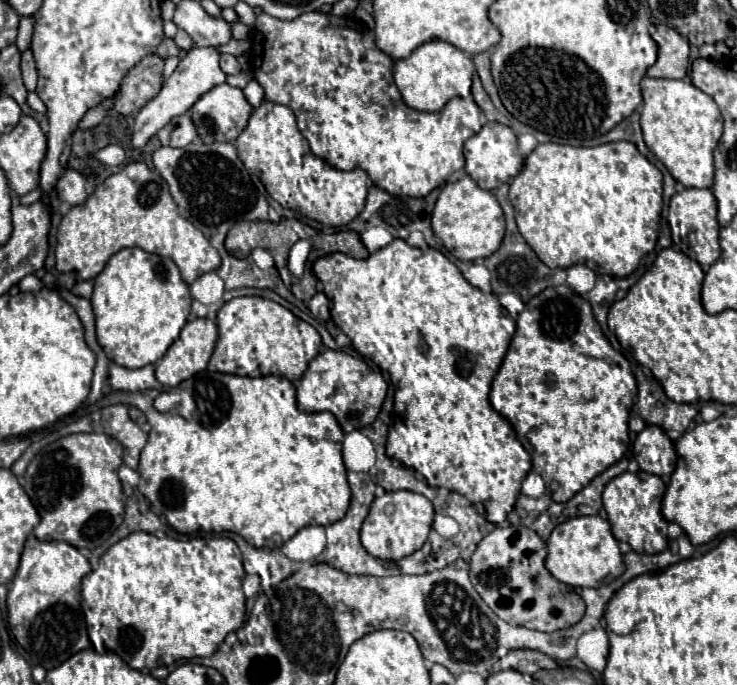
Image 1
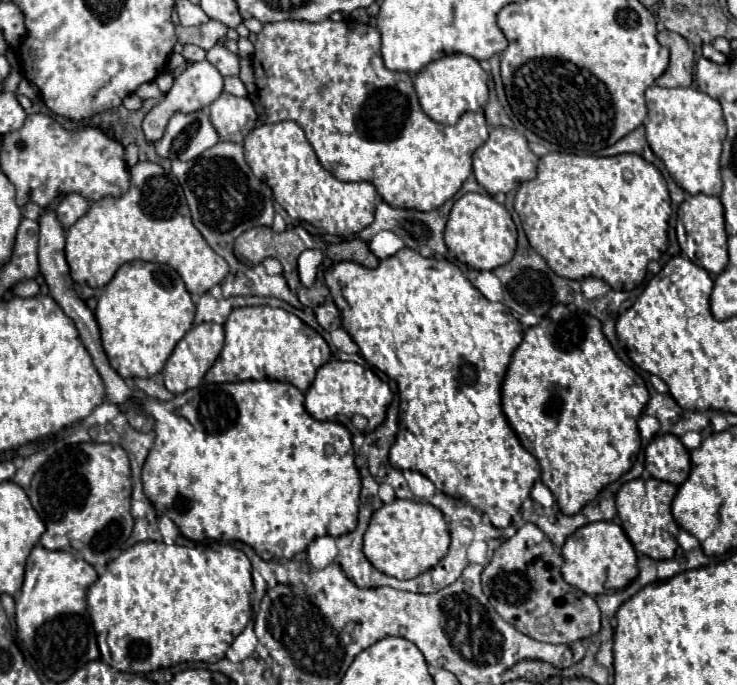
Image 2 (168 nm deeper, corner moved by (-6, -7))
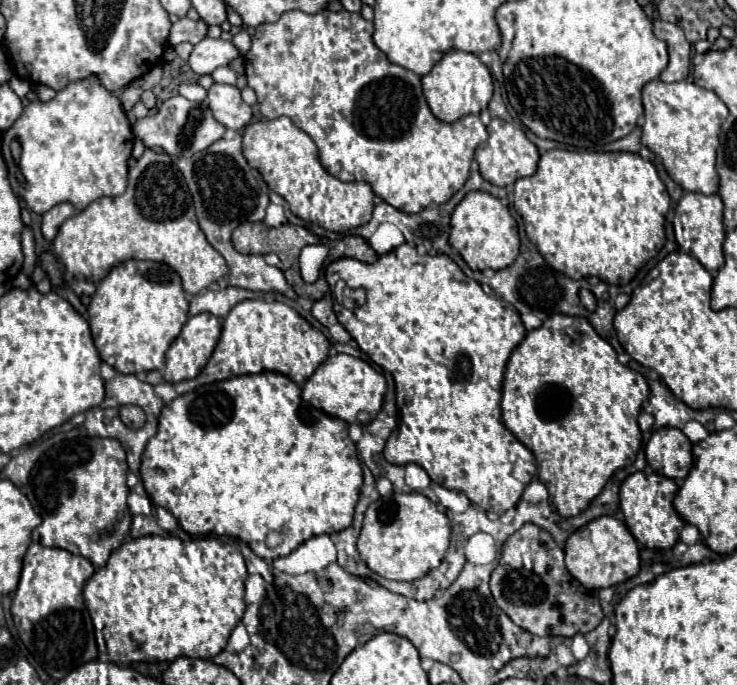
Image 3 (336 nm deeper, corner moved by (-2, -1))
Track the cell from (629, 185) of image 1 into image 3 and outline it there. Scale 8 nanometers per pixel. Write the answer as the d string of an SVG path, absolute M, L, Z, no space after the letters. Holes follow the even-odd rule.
M549 150L549 152L541 154L539 168L537 168L537 172L533 176L519 178L515 182L515 210L523 218L525 232L529 236L529 240L537 246L537 250L543 254L547 264L551 268L555 268L557 272L567 274L573 280L597 276L597 278L601 278L607 284L619 284L619 286L629 284L635 278L635 274L641 270L641 266L647 260L651 260L653 256L657 256L659 250L663 248L663 244L665 244L665 230L663 228L665 228L665 216L669 212L669 202L671 202L671 198L667 194L665 184L659 178L655 166L649 160L645 160L645 158L641 158L639 154L633 154L633 152L569 152L569 150Z

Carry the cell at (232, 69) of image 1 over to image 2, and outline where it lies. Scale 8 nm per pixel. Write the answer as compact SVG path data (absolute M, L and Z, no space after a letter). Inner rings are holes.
M213 46L207 52L207 60L223 74L223 76L239 76L239 56L229 52L225 46Z

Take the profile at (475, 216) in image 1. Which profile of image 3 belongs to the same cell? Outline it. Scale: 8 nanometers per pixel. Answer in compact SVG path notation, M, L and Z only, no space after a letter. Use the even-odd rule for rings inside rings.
M469 192L451 216L449 244L459 250L471 270L503 270L519 254L519 230L509 208L487 192Z

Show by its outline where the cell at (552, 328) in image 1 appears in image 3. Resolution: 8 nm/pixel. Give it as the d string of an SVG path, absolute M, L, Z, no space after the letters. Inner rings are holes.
M553 314L541 328L527 332L525 340L513 350L503 380L503 422L535 454L539 480L547 486L559 516L571 518L581 514L589 502L601 494L615 470L635 462L635 454L641 446L637 418L647 396L647 380L619 364L617 352L585 318Z

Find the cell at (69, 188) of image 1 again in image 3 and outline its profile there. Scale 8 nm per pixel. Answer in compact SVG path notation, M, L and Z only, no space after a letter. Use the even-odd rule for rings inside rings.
M57 204L57 206L53 206L49 212L45 212L43 214L43 224L41 224L41 232L43 232L43 238L47 240L47 242L53 242L53 238L57 236L57 232L59 232L59 226L67 220L67 218L71 218L73 216L73 212L75 212L75 208L71 206L71 204Z

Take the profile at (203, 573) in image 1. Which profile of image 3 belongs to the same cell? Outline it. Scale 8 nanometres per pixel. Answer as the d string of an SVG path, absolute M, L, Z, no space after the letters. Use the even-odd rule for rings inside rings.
M141 536L125 542L83 588L85 605L96 630L98 659L129 666L136 662L171 662L179 656L217 656L227 646L231 630L243 618L245 578L247 568L241 552L215 538L195 538L185 542L175 536Z

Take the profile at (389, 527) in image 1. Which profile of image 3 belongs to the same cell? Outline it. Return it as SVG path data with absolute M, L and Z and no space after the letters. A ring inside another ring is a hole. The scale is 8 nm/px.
M419 492L379 498L365 510L363 528L357 540L361 560L379 576L397 582L413 582L437 568L449 548L449 518Z

